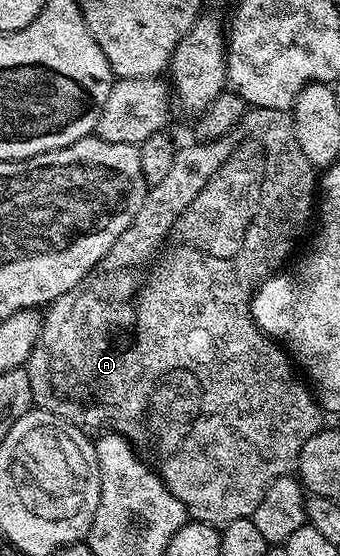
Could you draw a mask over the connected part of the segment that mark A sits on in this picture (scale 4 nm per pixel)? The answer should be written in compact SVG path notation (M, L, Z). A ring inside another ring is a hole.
M251 108L229 133L214 141L193 144L183 149L181 146L175 152L168 176L147 192L140 211L136 211L136 219L132 219L128 231L116 239L108 255L104 255L104 259L96 263L94 270L79 285L72 287L72 291L50 302L41 318L39 338L24 368L37 408L77 425L79 429L118 433L139 450L146 449L149 464L156 467L168 491L184 503L187 514L205 525L224 527L236 519L253 518L260 499L264 499L264 491L278 477L295 472L298 453L304 443L308 443L308 439L312 439L312 435L316 435L324 425L323 410L307 382L296 372L285 348L267 337L250 314L250 300L258 286L291 260L290 252L298 236L305 231L309 221L311 224L312 210L316 205L316 170L312 163L308 163L304 151L300 151L300 143L296 143L294 118L285 109ZM162 389L170 393L162 397Z

